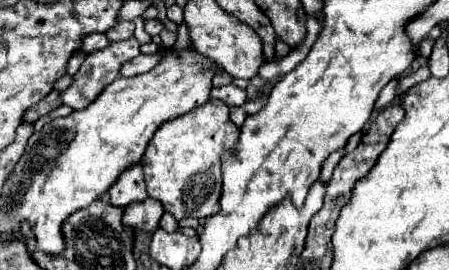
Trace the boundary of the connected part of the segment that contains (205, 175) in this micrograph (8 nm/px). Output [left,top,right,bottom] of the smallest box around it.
[141,100,239,220]

